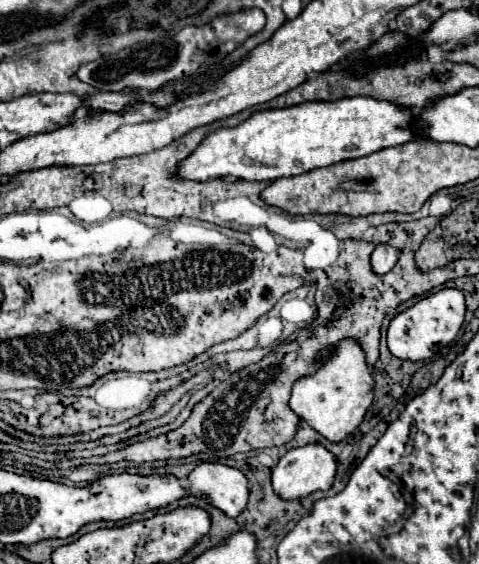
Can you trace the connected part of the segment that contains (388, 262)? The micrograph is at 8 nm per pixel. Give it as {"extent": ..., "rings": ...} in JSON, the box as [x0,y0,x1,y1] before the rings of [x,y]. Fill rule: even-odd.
{"extent":[372,245,398,273],"rings":[[[376,245],[372,253],[372,271],[374,273],[388,273],[398,261],[398,251],[390,245]]]}

